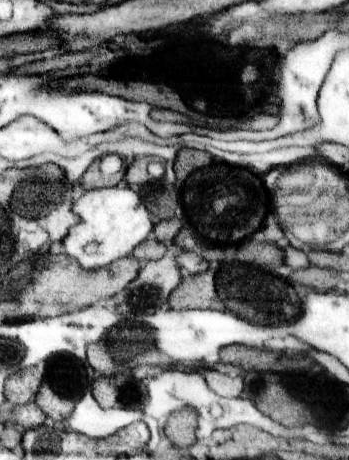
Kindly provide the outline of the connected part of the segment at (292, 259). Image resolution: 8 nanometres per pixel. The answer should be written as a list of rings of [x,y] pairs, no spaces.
[[[291,245],[285,247],[285,263],[289,267],[293,267],[293,269],[307,269],[307,267],[311,267],[307,253],[305,251],[299,251],[299,249],[291,247]]]

